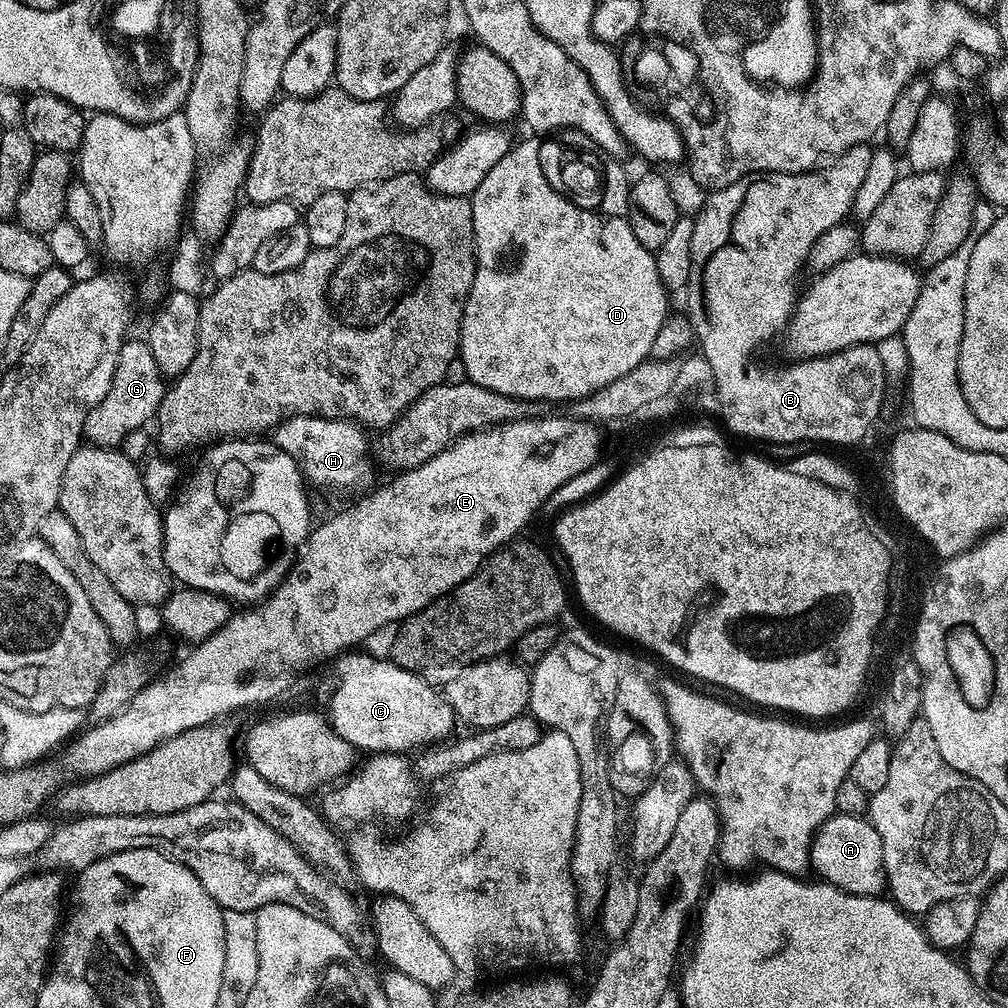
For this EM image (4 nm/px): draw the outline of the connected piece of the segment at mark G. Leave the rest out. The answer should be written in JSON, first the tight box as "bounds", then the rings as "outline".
{"bounds":[84,339,166,449],"outline":[[[125,339],[106,398],[88,411],[84,423],[87,443],[95,444],[98,448],[119,449],[128,435],[145,427],[149,423],[147,420],[155,417],[166,391],[166,377],[161,374],[150,346],[143,339],[132,339]]]}

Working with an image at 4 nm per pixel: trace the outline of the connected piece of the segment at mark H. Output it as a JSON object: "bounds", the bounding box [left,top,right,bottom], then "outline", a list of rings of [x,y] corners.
{"bounds":[274,416,373,490],"outline":[[[295,416],[290,420],[284,420],[279,426],[274,429],[274,442],[282,450],[286,450],[286,454],[290,454],[290,458],[294,458],[294,462],[299,466],[301,473],[309,481],[312,480],[320,488],[364,488],[363,490],[368,490],[373,487],[372,484],[372,460],[368,457],[368,436],[363,427],[357,424],[355,420],[327,420],[321,416]]]}

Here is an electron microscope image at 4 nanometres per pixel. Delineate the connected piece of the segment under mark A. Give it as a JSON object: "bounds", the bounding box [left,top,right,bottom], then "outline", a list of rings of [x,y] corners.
{"bounds":[810,816,888,896],"outline":[[[831,816],[812,837],[810,868],[820,875],[817,877],[823,883],[833,884],[850,894],[879,896],[888,887],[882,858],[882,838],[878,838],[878,830],[874,830],[872,821],[864,816]]]}

